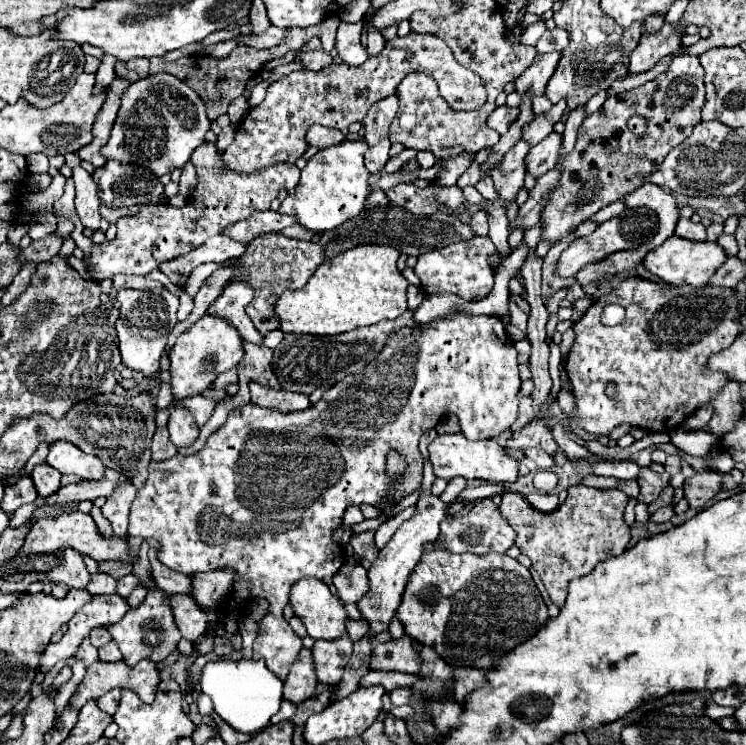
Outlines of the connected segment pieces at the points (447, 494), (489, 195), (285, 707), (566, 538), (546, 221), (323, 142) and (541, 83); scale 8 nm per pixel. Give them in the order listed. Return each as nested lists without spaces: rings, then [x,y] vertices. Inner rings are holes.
[[[454,477],[454,479],[448,481],[448,487],[446,487],[444,493],[440,495],[440,499],[442,499],[444,503],[452,503],[452,501],[456,501],[456,497],[458,497],[464,489],[466,489],[466,481],[462,481],[460,477]]]
[[[484,177],[482,181],[478,181],[478,185],[476,185],[476,189],[486,197],[486,199],[498,199],[498,193],[496,193],[496,189],[494,189],[494,185],[492,185],[492,179],[490,177]]]
[[[284,701],[282,707],[280,707],[280,713],[272,719],[272,723],[278,723],[278,721],[288,721],[292,715],[296,713],[296,705],[290,703],[290,701]]]
[[[586,485],[568,487],[568,497],[552,513],[536,511],[524,495],[504,493],[500,513],[518,533],[516,545],[530,557],[532,567],[540,575],[554,605],[562,607],[572,579],[592,573],[604,559],[626,551],[630,541],[630,527],[624,521],[624,507],[628,497],[616,489],[594,489]]]
[[[680,55],[672,61],[670,69],[666,73],[658,75],[656,79],[652,79],[632,91],[610,95],[596,113],[592,113],[590,117],[584,119],[584,123],[578,129],[578,139],[576,139],[574,151],[570,155],[566,155],[566,159],[562,161],[560,181],[554,187],[554,191],[548,195],[548,201],[544,203],[544,209],[542,209],[542,241],[550,241],[552,245],[564,241],[566,237],[570,237],[576,231],[576,227],[582,221],[590,219],[602,207],[606,207],[614,201],[622,201],[626,195],[630,195],[632,191],[636,191],[638,187],[648,183],[648,175],[658,171],[658,167],[662,165],[662,159],[668,155],[668,151],[672,147],[680,145],[690,135],[694,125],[698,125],[702,121],[700,111],[704,105],[704,95],[706,95],[704,69],[702,69],[698,57],[694,57],[694,55]],[[634,115],[642,115],[646,119],[646,135],[642,135],[642,137],[634,135],[628,129],[628,121]]]
[[[314,125],[314,127],[308,129],[306,139],[308,139],[310,145],[314,145],[318,149],[326,149],[326,147],[332,147],[332,145],[342,143],[344,141],[344,133],[338,131],[338,129],[332,129],[332,127]]]
[[[554,51],[554,53],[538,53],[534,57],[534,63],[514,81],[516,85],[516,91],[520,95],[524,93],[532,93],[532,95],[540,95],[544,93],[546,89],[546,83],[550,81],[550,77],[554,75],[556,67],[558,67],[558,61],[560,61],[560,53]]]

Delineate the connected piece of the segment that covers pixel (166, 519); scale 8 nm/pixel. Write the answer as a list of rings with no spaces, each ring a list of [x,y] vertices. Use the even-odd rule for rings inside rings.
[[[454,311],[448,317],[438,317],[438,319],[430,321],[430,323],[418,325],[418,327],[404,327],[402,331],[396,331],[394,335],[390,335],[390,339],[386,341],[386,347],[380,351],[380,355],[374,361],[370,361],[362,371],[358,371],[354,375],[348,375],[344,381],[340,381],[334,387],[330,387],[328,393],[324,393],[322,401],[312,405],[306,411],[294,411],[290,415],[282,415],[282,411],[270,411],[270,409],[258,407],[254,403],[248,403],[242,409],[230,411],[228,421],[206,439],[206,445],[204,445],[202,451],[198,451],[194,455],[188,455],[188,457],[174,455],[174,457],[170,457],[166,461],[150,461],[150,467],[148,467],[150,475],[148,475],[148,481],[144,483],[144,487],[136,493],[136,487],[132,483],[118,485],[116,491],[108,497],[106,505],[102,507],[102,513],[112,523],[114,533],[118,537],[126,535],[126,527],[128,527],[128,535],[154,537],[162,545],[162,551],[158,553],[158,559],[166,567],[170,567],[174,571],[180,571],[184,575],[192,575],[192,573],[200,573],[200,571],[214,571],[214,569],[220,569],[220,567],[234,569],[236,571],[234,589],[232,589],[232,594],[228,596],[227,604],[224,608],[226,611],[245,612],[246,605],[250,602],[250,597],[266,597],[270,601],[270,607],[268,607],[268,617],[264,617],[264,621],[260,621],[260,631],[258,631],[258,637],[254,641],[254,659],[264,659],[270,671],[274,671],[280,679],[286,679],[290,665],[294,663],[294,659],[298,657],[298,653],[302,649],[302,639],[288,627],[288,623],[284,621],[282,609],[288,603],[290,587],[298,579],[304,579],[304,577],[316,577],[316,579],[332,577],[340,569],[340,565],[344,561],[344,553],[342,553],[342,547],[332,541],[330,533],[332,533],[332,529],[340,527],[346,507],[362,505],[362,503],[380,505],[380,501],[386,499],[386,497],[402,499],[402,497],[410,495],[412,491],[416,491],[420,487],[420,483],[422,483],[422,455],[418,451],[420,435],[424,431],[428,431],[428,429],[434,429],[438,419],[442,415],[446,415],[446,413],[454,413],[460,419],[462,433],[468,439],[474,439],[474,441],[492,439],[492,437],[500,435],[504,429],[512,427],[512,423],[516,421],[516,415],[518,415],[518,391],[520,391],[518,353],[516,353],[512,341],[508,339],[506,327],[500,321],[500,317],[468,315],[466,311]],[[388,449],[396,449],[396,451],[404,453],[406,463],[408,463],[406,475],[398,483],[390,481],[386,477],[386,471],[384,471]]]

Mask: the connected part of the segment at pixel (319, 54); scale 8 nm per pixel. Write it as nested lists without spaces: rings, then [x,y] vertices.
[[[310,51],[310,53],[302,53],[298,57],[300,61],[304,61],[306,69],[312,69],[312,71],[320,71],[324,67],[328,67],[332,63],[332,55],[326,53],[326,51]]]

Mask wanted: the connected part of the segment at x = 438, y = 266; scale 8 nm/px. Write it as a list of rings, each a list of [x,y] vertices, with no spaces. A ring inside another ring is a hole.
[[[472,237],[462,243],[454,243],[450,247],[442,247],[438,251],[430,251],[418,257],[418,263],[414,267],[414,273],[422,281],[422,289],[428,295],[438,293],[454,293],[464,301],[478,301],[484,299],[494,285],[494,267],[488,263],[488,257],[494,253],[494,243],[490,243],[490,237]]]

